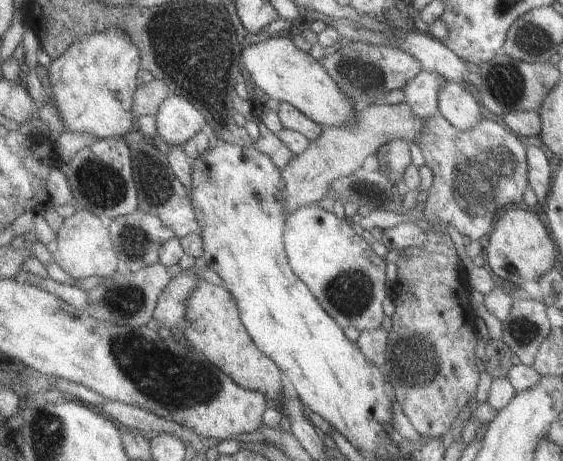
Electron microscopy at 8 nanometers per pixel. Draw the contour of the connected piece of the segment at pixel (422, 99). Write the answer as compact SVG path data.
M421 70L403 86L404 101L412 114L428 118L438 111L438 98L442 90L442 77L437 72Z

